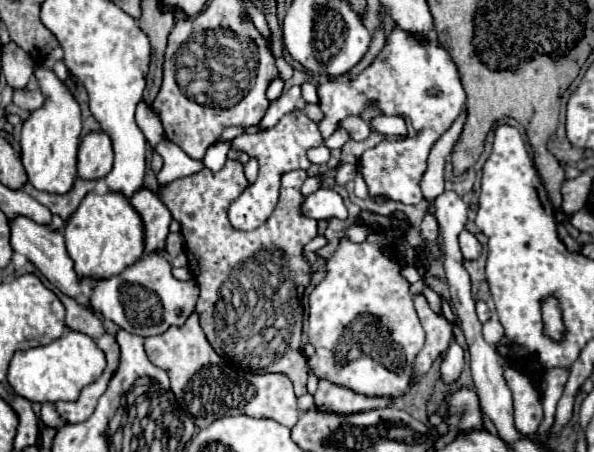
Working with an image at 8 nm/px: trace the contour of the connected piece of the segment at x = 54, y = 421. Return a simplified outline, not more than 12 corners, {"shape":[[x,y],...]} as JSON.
{"shape":[[42,403],[40,419],[46,427],[62,429],[60,413],[52,403]]}

